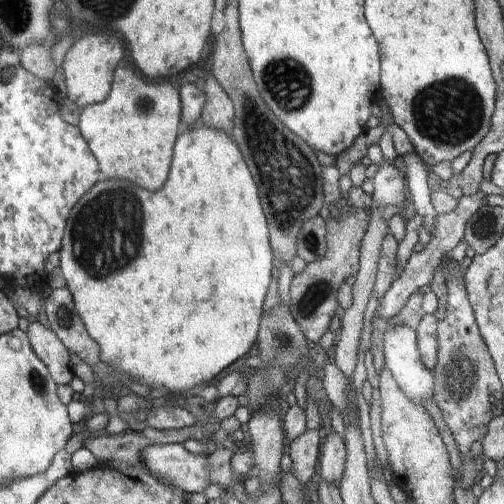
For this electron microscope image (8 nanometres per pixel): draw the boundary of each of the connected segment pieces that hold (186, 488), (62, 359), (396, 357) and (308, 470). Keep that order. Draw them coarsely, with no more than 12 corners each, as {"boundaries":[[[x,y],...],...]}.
{"boundaries":[[[182,443],[148,445],[141,458],[184,492],[212,483],[208,457]],[[36,320],[27,332],[34,354],[57,385],[75,376],[70,351]],[[388,324],[385,365],[417,405],[434,400],[434,373],[422,363],[416,331]],[[307,429],[287,443],[302,484],[314,476],[322,432]]]}

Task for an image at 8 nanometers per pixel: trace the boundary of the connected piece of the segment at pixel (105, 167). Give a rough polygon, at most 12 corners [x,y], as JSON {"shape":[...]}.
{"shape":[[115,68],[78,128],[108,179],[160,190],[179,91]]}

